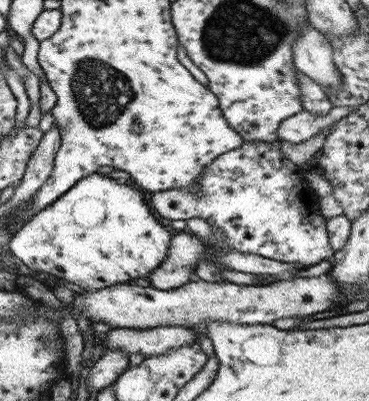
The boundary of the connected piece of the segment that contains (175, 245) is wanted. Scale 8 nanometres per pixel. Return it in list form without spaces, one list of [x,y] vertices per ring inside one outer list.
[[[186,230],[177,232],[172,238],[168,258],[153,269],[146,280],[157,290],[173,290],[191,280],[199,259],[206,256],[209,244],[194,237]]]

